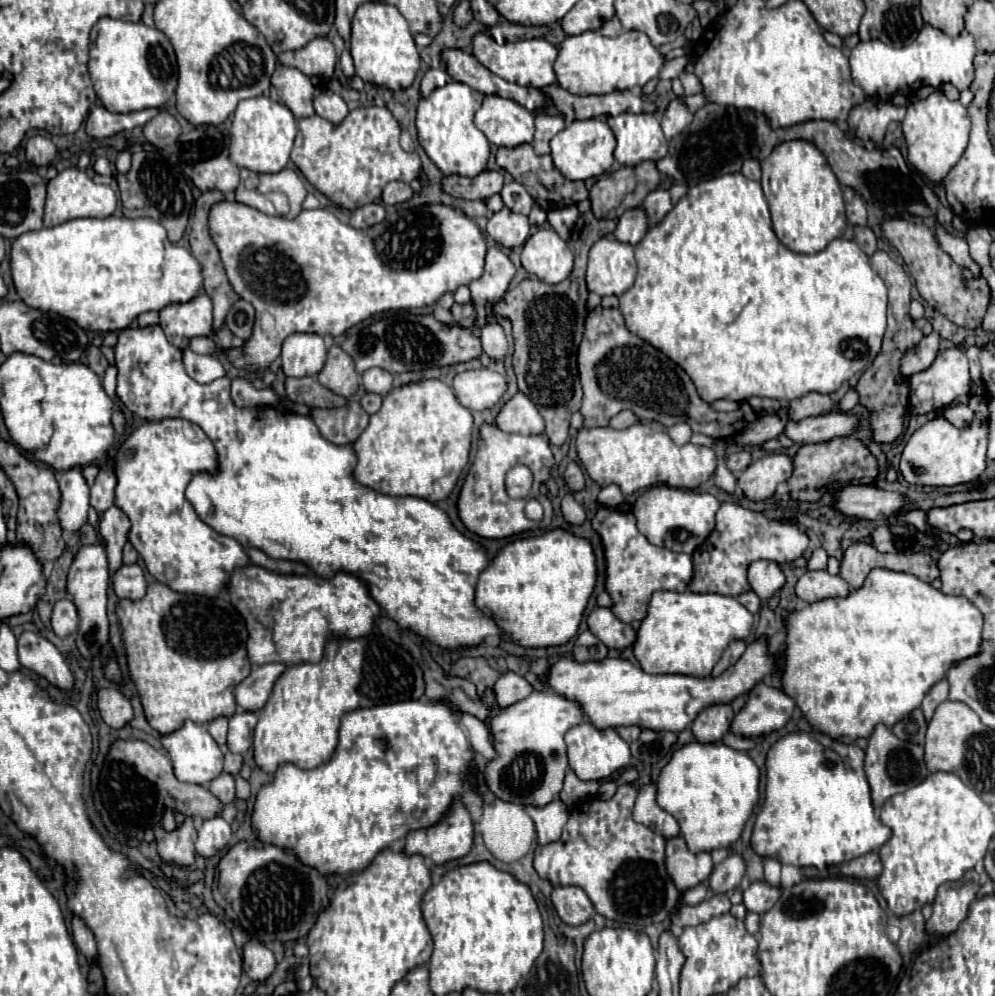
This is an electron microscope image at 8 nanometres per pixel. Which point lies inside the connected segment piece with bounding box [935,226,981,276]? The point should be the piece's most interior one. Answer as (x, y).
(956, 247)

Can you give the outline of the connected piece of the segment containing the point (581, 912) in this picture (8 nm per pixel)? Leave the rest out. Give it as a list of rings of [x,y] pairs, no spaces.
[[[555,886],[551,900],[559,918],[571,926],[579,926],[595,914],[589,896],[579,886]]]

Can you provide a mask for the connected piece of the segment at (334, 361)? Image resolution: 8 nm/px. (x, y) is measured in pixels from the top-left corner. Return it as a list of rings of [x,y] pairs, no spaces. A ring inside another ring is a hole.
[[[331,346],[327,352],[327,362],[319,372],[319,382],[339,396],[349,398],[359,388],[359,374],[355,372],[353,358],[341,348]]]

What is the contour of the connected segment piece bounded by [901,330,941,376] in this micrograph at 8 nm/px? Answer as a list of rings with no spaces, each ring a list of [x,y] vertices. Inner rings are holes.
[[[935,330],[929,336],[923,336],[921,342],[903,356],[903,360],[901,360],[901,372],[905,376],[913,376],[917,372],[927,370],[933,364],[935,356],[937,356],[939,342],[941,342],[941,336]]]

